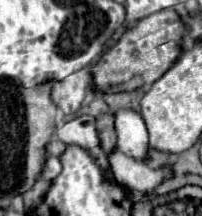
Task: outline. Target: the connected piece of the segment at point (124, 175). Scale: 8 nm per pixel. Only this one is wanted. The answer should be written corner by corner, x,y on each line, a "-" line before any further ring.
120,150
112,152
110,168
112,168
118,184
122,184
126,188
142,190
142,192
148,192
148,190
156,188
162,180
173,176
169,166
152,170
144,162
138,162
138,160
122,154

